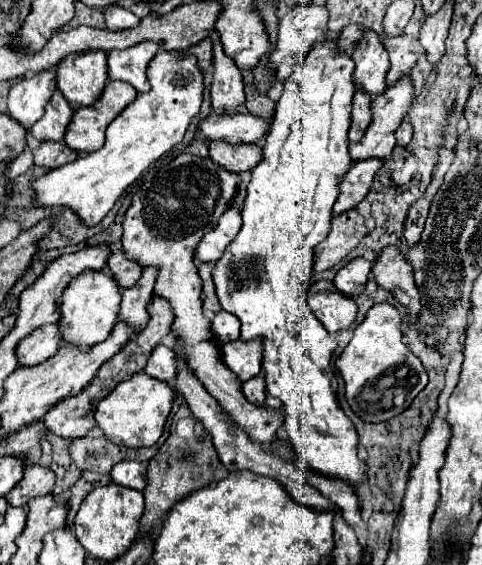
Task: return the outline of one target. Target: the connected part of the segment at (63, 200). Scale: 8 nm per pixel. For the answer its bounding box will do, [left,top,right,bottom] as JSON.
[33,50,205,226]

